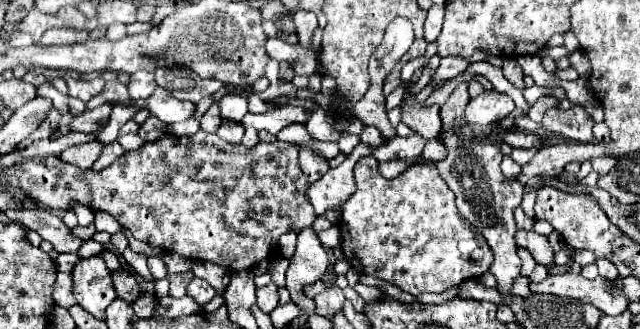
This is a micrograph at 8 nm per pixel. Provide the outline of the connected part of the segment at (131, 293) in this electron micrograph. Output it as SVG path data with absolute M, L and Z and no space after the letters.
M113 271L111 279L113 279L113 287L117 291L117 297L127 301L127 303L139 299L139 295L143 293L137 279L129 271Z

